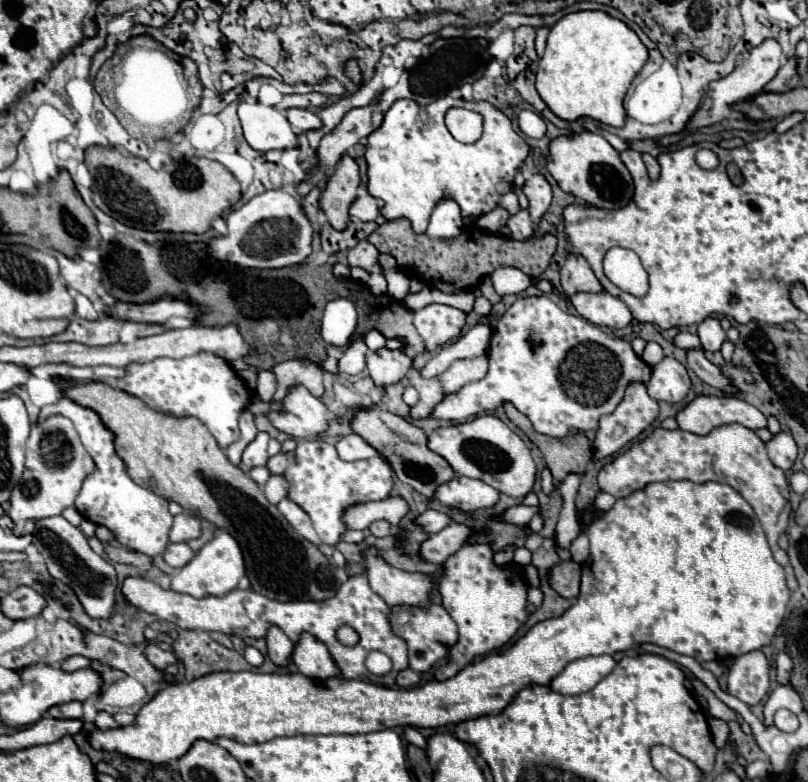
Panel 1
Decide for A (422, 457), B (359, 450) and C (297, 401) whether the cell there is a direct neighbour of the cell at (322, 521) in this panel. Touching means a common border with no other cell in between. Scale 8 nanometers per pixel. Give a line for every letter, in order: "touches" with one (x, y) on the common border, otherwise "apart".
A: touches (389, 465)
B: touches (348, 460)
C: touches (309, 439)

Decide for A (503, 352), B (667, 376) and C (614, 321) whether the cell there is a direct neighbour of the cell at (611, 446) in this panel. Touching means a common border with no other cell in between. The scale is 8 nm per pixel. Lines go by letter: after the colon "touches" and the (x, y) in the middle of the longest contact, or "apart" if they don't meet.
A: touches (620, 400)
B: touches (649, 394)
C: apart

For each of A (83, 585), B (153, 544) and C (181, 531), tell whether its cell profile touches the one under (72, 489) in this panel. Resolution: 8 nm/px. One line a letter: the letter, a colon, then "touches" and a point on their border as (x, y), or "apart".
A: touches (48, 516)
B: touches (83, 446)
C: apart

